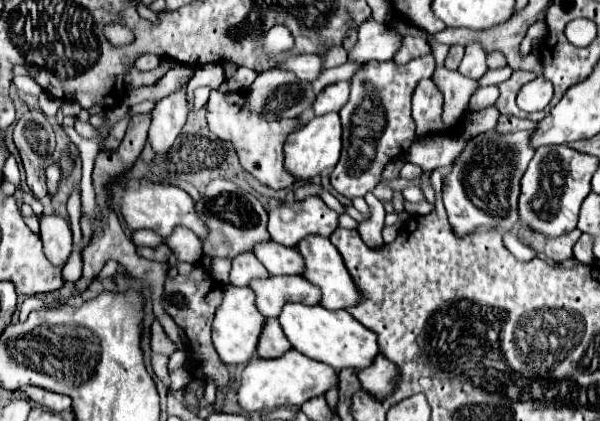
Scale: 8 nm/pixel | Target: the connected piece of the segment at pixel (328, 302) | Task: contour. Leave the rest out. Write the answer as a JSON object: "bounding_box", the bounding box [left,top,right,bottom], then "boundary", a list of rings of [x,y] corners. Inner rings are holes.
{"bounding_box":[298,235,362,309],"boundary":[[[310,235],[306,239],[302,239],[304,243],[298,245],[298,251],[302,253],[304,261],[306,261],[306,271],[304,277],[314,283],[316,287],[322,289],[322,307],[326,309],[348,309],[354,307],[362,301],[362,295],[352,279],[352,275],[348,273],[344,259],[340,255],[340,251],[330,243],[330,239],[326,237],[318,237],[318,235]]]}

